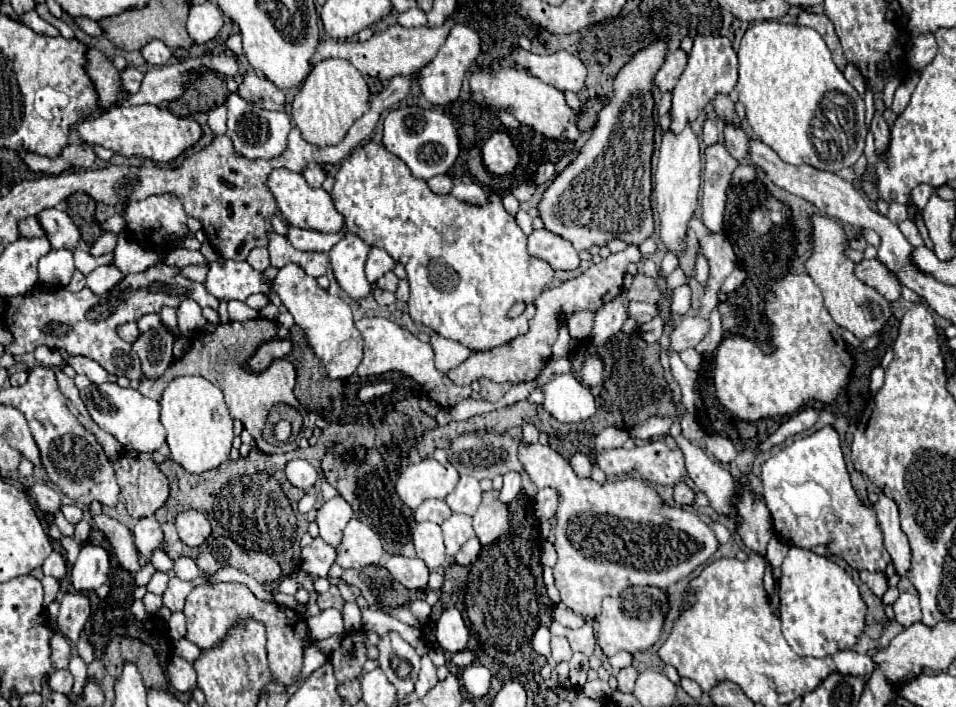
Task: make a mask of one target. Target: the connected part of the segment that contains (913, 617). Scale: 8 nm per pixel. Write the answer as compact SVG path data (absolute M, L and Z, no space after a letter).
M902 592L898 600L894 602L894 614L902 626L912 626L914 622L920 622L922 614L920 614L920 604L918 604L918 594Z

